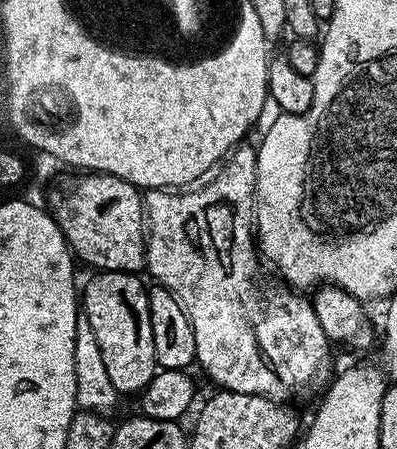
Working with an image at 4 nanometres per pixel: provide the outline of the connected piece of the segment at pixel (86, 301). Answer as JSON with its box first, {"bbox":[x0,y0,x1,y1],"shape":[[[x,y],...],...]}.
{"bbox":[80,271,158,394],"shape":[[[95,271],[94,277],[86,284],[86,289],[81,289],[80,292],[80,308],[84,313],[84,319],[88,322],[88,326],[92,326],[92,334],[96,334],[96,343],[100,345],[100,355],[104,358],[104,367],[108,370],[108,378],[112,382],[112,386],[116,386],[119,394],[126,394],[126,392],[134,392],[134,394],[141,393],[143,388],[148,386],[148,382],[152,382],[154,373],[158,368],[156,362],[156,354],[152,346],[152,318],[148,314],[148,288],[147,285],[142,285],[142,276],[133,272],[100,272]]]}

